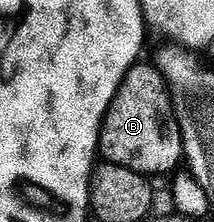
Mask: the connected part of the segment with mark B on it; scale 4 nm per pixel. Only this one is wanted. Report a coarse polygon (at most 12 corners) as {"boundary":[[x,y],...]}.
{"boundary":[[130,68],[108,105],[97,152],[154,178],[178,166],[169,85]]}

